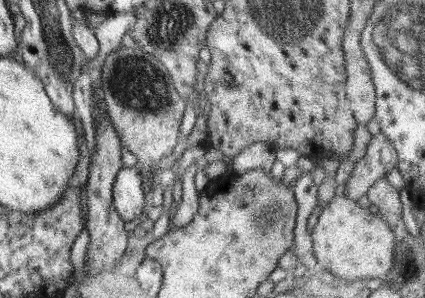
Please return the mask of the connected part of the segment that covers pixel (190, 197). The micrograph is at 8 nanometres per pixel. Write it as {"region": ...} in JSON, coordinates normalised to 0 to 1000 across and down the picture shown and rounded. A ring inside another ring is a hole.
{"region":[[[473,544],[452,547],[428,594],[428,674],[424,674],[409,728],[398,742],[395,779],[400,779],[400,785],[421,762],[433,762],[442,745],[449,745],[464,718],[468,661],[475,654],[471,641],[461,638],[456,587],[461,587],[461,570],[471,550]]]}

